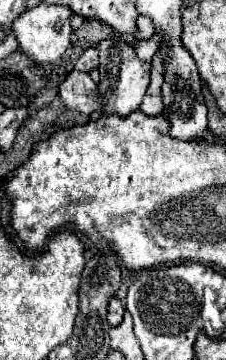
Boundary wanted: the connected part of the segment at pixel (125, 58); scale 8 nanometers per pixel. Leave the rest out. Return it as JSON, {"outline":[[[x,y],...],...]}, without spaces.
{"outline":[[[105,38],[103,42],[99,42],[97,50],[99,50],[99,74],[101,74],[97,88],[99,88],[101,98],[107,100],[101,114],[105,114],[105,116],[115,114],[115,116],[125,118],[131,112],[135,112],[139,108],[139,104],[143,102],[145,90],[149,86],[151,66],[147,62],[141,62],[135,56],[135,50],[131,46],[127,46],[125,40],[121,40],[121,38]]]}

